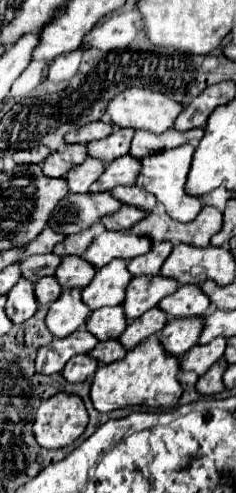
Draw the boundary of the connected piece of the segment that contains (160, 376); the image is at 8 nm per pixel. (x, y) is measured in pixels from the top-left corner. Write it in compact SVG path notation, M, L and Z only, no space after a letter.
M151 335L143 343L139 343L135 349L127 351L127 355L115 363L99 365L97 373L93 375L91 385L91 401L93 407L99 413L109 413L123 407L135 407L135 405L147 405L153 409L175 409L179 397L181 397L181 385L177 381L179 373L179 359L167 355L157 339L157 335Z

